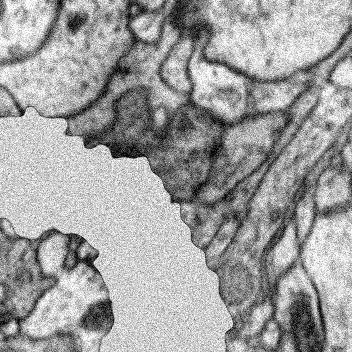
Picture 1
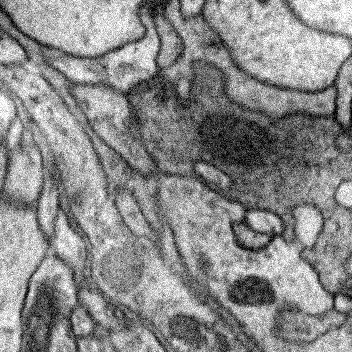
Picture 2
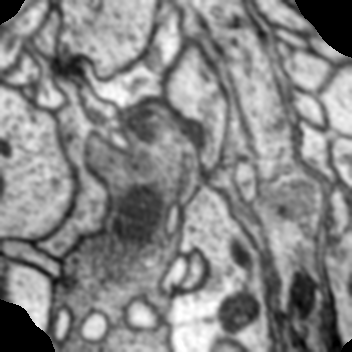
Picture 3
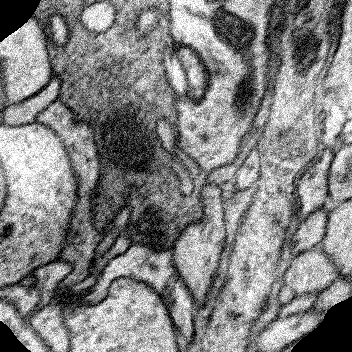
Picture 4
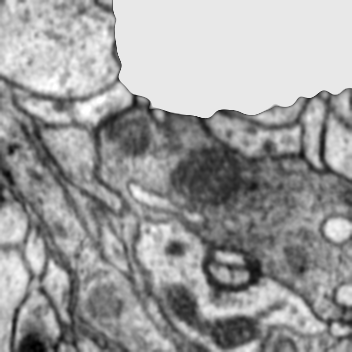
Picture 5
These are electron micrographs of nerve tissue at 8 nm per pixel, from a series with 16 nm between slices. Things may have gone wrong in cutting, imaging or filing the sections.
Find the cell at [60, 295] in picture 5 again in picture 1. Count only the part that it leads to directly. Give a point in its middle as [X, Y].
[286, 251]

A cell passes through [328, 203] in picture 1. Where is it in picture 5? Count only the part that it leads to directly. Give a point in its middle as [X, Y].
[9, 228]

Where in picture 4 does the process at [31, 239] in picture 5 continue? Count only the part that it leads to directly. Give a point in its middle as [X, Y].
[311, 231]

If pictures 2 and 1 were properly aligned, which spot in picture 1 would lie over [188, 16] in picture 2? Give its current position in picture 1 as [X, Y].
[152, 43]

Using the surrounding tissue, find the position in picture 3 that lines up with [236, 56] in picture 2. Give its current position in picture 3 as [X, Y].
[64, 166]

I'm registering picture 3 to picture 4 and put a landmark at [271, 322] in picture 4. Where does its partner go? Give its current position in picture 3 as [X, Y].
[270, 22]

